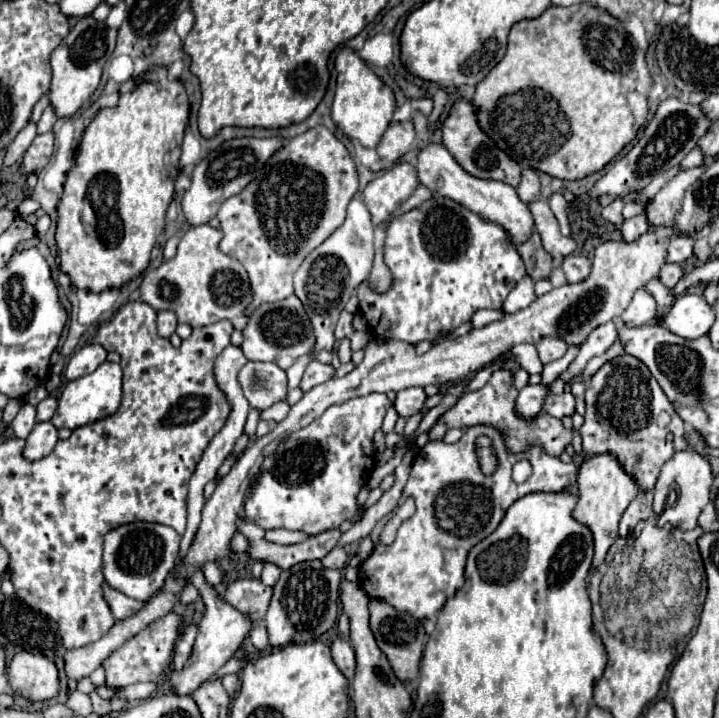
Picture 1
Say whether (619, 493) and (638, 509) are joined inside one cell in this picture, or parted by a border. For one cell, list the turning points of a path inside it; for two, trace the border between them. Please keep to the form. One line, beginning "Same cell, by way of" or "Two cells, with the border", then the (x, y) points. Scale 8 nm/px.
Two cells, with the border (620, 537), (619, 526), (622, 515), (625, 513), (625, 510), (629, 507), (629, 504), (631, 504), (631, 502), (637, 497), (637, 494), (640, 491)

